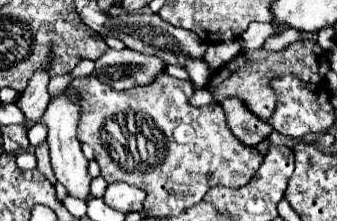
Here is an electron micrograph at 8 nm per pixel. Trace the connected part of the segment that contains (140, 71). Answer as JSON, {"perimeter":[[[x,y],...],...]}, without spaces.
{"perimeter":[[[108,49],[100,59],[96,59],[94,75],[114,87],[114,89],[130,89],[142,83],[148,83],[158,73],[158,59],[140,55],[132,49],[114,51]]]}

